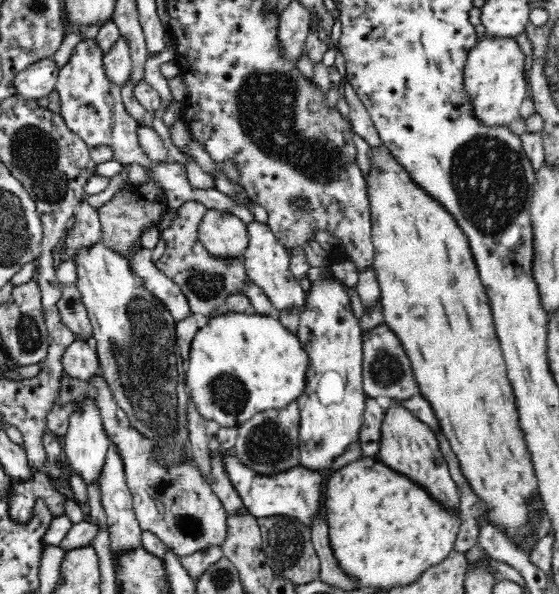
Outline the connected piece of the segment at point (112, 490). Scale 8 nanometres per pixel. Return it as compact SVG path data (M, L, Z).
M112 445L110 446L110 452L107 454L106 466L104 467L103 475L99 482L99 493L101 493L101 505L103 506L103 509L105 509L107 518L106 522L109 526L111 547L112 552L114 552L113 554L113 564L114 564L114 558L116 557L117 554L119 554L119 551L127 550L127 548L142 545L143 531L140 528L140 524L138 523L137 518L135 517L133 511L131 493L129 493L129 488L127 487L125 481L125 473L123 473L123 463L120 461L119 455L115 452L115 449L112 447Z

